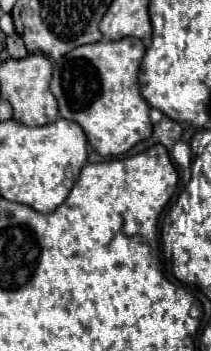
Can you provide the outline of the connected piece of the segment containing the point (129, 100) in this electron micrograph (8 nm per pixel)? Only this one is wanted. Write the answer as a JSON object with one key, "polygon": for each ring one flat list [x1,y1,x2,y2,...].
{"polygon":[[123,38,117,42,101,40,95,44,79,46,73,52,67,52,53,68,51,92,59,102,59,116,65,120,77,122,85,130,89,144,101,156,125,154,137,142,147,140,153,132,153,126,149,120,149,104,143,100,137,84,137,72,139,72,143,54,145,54,145,44,139,38]]}

